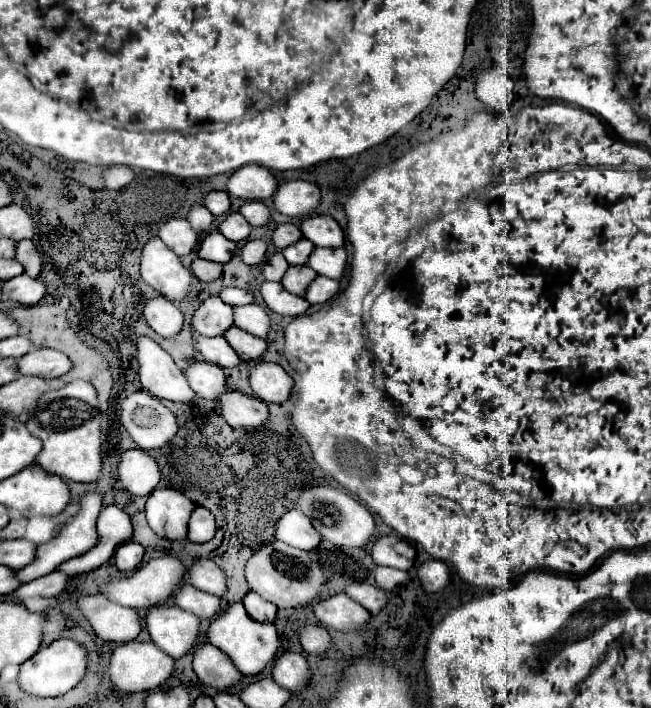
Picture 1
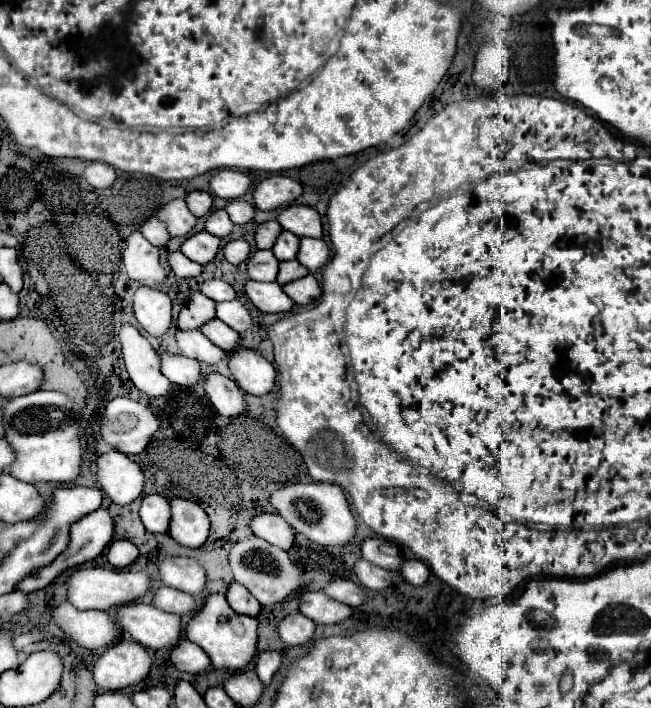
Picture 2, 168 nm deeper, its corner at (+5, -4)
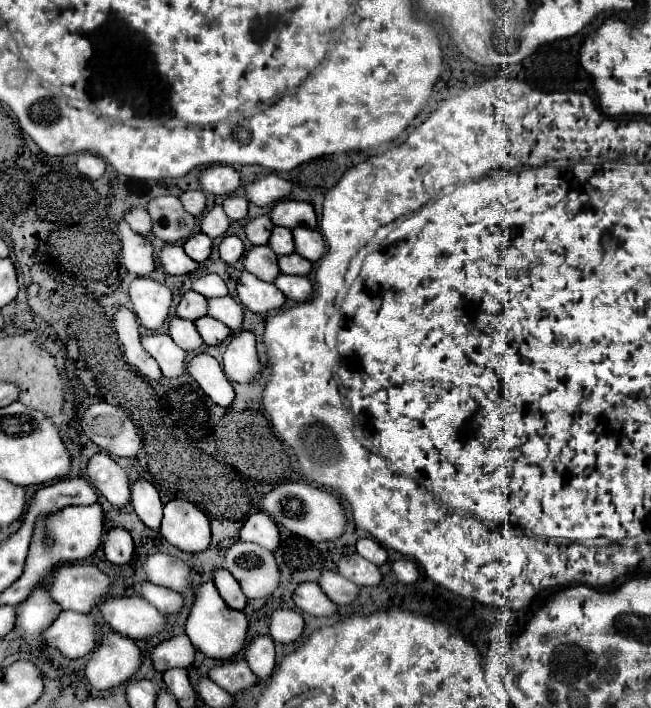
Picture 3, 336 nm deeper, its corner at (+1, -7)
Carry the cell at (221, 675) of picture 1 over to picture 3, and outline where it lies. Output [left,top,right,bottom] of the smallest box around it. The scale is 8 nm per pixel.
[151,634,197,672]

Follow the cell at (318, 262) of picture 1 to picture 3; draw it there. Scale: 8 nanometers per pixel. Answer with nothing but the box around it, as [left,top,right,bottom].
[293,228,325,262]

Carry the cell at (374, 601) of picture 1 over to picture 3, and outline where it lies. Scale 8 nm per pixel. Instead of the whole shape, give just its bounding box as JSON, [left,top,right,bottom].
[319,570,359,606]

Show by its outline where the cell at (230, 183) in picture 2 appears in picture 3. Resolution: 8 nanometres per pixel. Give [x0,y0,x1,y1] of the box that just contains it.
[199,165,241,196]

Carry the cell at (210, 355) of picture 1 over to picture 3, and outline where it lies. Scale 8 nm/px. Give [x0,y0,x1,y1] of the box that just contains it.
[169,316,205,354]

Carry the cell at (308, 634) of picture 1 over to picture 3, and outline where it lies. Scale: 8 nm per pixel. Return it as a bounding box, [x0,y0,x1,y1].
[269,610,305,644]

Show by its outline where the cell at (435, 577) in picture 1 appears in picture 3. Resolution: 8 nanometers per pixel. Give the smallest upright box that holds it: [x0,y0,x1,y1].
[393,560,419,584]

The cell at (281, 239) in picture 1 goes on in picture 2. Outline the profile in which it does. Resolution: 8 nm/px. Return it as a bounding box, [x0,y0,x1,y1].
[255,221,281,249]

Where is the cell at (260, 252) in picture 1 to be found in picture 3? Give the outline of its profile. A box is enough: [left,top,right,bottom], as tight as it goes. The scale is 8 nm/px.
[219,236,245,264]

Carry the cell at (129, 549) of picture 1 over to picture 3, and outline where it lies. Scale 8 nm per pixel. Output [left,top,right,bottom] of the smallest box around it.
[103,528,135,564]

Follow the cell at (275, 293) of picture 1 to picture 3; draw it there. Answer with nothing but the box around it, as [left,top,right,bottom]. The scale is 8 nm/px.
[237,272,285,312]

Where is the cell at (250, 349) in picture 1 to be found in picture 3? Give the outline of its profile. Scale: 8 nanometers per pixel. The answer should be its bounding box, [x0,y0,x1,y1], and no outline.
[195,316,231,346]

